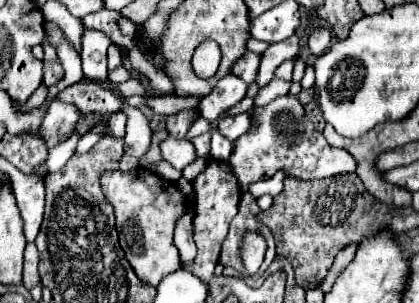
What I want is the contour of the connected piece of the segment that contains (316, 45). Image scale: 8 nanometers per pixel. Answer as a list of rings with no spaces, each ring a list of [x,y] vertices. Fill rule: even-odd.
[[[322,25],[314,27],[310,37],[308,37],[308,47],[316,57],[326,53],[326,49],[330,47],[330,31],[326,27],[322,27]]]

